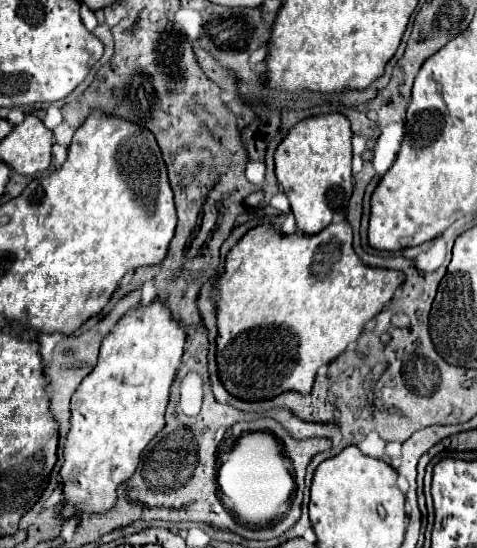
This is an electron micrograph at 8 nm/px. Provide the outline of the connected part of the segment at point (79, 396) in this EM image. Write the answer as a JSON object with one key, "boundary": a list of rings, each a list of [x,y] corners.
{"boundary":[[[155,301],[147,307],[137,307],[133,309],[129,315],[125,315],[117,325],[115,329],[103,339],[101,343],[101,351],[99,351],[99,363],[95,365],[95,369],[79,383],[77,391],[73,393],[71,397],[71,427],[67,431],[67,437],[65,437],[65,447],[63,447],[63,467],[59,471],[61,475],[61,485],[63,485],[63,497],[65,501],[61,503],[61,509],[59,509],[59,515],[63,519],[71,519],[71,517],[79,517],[81,515],[95,515],[95,513],[105,513],[109,509],[115,507],[117,503],[117,489],[119,485],[123,485],[125,481],[131,479],[131,475],[137,471],[137,465],[139,465],[139,459],[141,459],[141,453],[143,449],[147,447],[147,443],[165,427],[165,407],[167,407],[167,401],[169,401],[169,389],[171,389],[171,383],[175,379],[175,371],[177,371],[177,365],[181,361],[181,355],[183,355],[183,347],[185,347],[185,329],[179,327],[179,323],[169,315],[169,309]]]}

